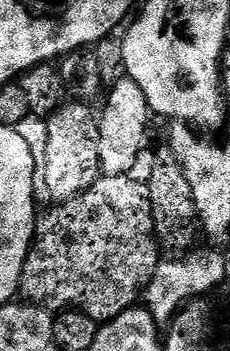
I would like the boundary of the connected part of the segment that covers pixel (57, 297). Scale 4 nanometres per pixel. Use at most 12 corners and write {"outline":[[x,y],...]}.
{"outline":[[102,176],[39,215],[20,294],[97,324],[162,261],[147,185]]}

